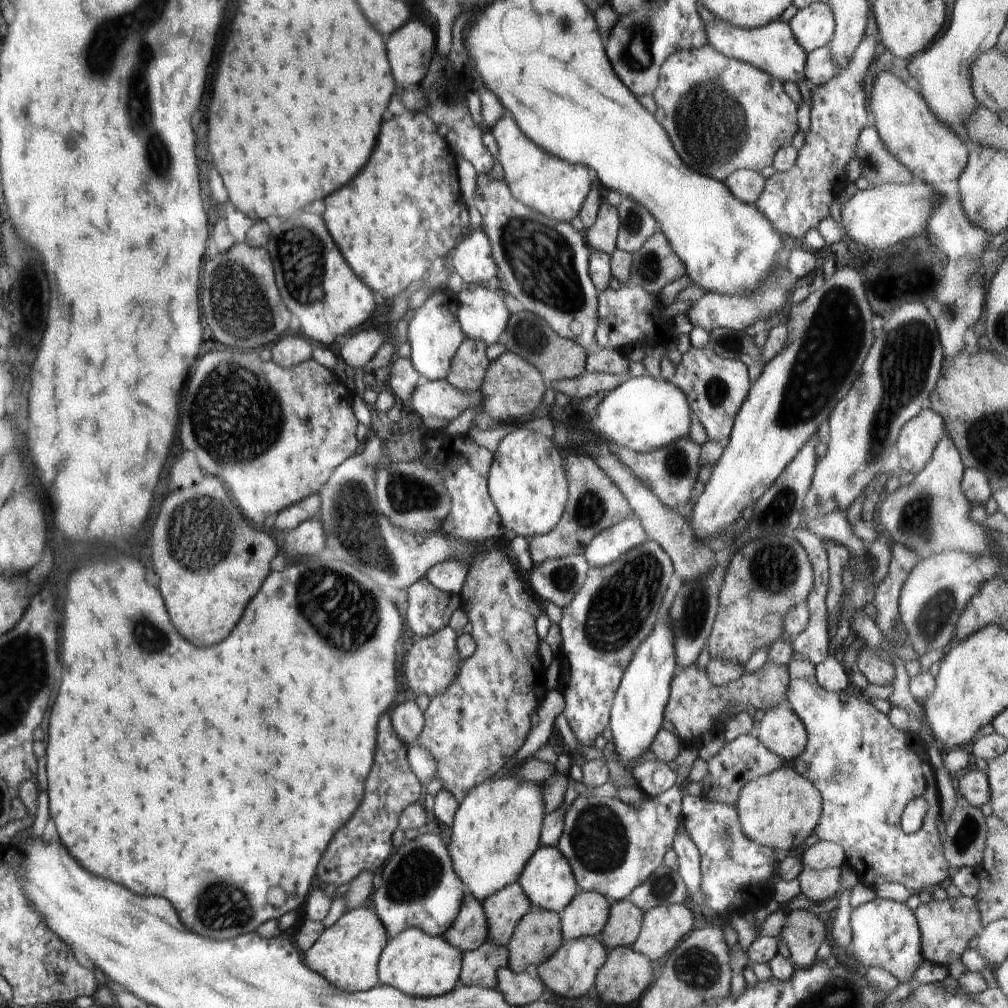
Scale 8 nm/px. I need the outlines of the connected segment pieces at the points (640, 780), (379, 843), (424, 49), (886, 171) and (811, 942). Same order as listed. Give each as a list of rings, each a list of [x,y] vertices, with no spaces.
[[[646,757],[630,769],[638,789],[646,797],[655,797],[676,784],[676,773],[668,764],[658,761],[653,757]]]
[[[385,713],[377,724],[377,741],[373,758],[372,770],[365,782],[364,796],[362,797],[358,812],[344,824],[328,844],[316,874],[320,876],[320,886],[328,884],[340,886],[354,880],[362,871],[376,872],[382,868],[391,856],[394,847],[391,836],[398,829],[399,816],[407,806],[420,801],[424,788],[418,777],[410,768],[407,748],[398,736],[395,735],[391,713]]]
[[[412,18],[388,37],[388,60],[398,84],[406,88],[422,82],[435,53],[435,41],[426,24]]]
[[[871,111],[869,121],[860,129],[855,158],[860,162],[861,176],[872,182],[872,185],[886,183],[905,185],[914,177],[882,142],[877,128],[873,125]]]
[[[787,910],[779,938],[788,947],[791,961],[800,969],[818,962],[816,952],[826,941],[828,925],[819,915],[806,910]]]

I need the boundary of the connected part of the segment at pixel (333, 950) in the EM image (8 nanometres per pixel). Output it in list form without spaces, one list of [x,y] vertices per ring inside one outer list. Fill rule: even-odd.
[[[370,905],[350,909],[322,931],[320,938],[304,954],[304,962],[310,970],[318,972],[337,989],[351,993],[367,991],[380,984],[377,964],[388,941],[382,921]]]

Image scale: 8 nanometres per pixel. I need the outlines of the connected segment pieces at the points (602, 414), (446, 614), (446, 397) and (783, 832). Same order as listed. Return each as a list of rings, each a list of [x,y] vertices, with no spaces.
[[[649,374],[623,381],[604,398],[594,417],[594,434],[611,446],[624,447],[639,453],[657,451],[682,437],[688,437],[694,414],[686,395],[666,379],[654,379]]]
[[[425,576],[408,587],[408,594],[408,610],[404,613],[404,620],[408,621],[408,626],[414,634],[422,637],[429,637],[431,634],[442,630],[444,625],[449,625],[452,613],[461,606],[459,596],[440,590]]]
[[[420,381],[407,409],[420,418],[434,416],[451,422],[466,409],[481,406],[481,392],[463,393],[448,381]]]
[[[785,763],[776,772],[746,783],[734,806],[743,833],[750,840],[789,853],[815,832],[821,817],[822,797],[813,782],[800,776],[792,763]]]

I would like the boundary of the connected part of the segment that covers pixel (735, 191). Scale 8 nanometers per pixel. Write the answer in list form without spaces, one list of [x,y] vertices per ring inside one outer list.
[[[736,169],[725,180],[728,190],[740,202],[752,205],[755,203],[765,187],[765,179],[762,173],[748,169]]]

